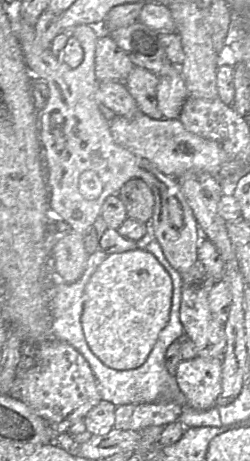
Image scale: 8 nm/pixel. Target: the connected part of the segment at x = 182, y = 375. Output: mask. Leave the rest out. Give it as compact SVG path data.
M195 356L181 360L175 372L176 382L185 396L186 405L198 410L207 410L215 406L221 393L222 357Z

